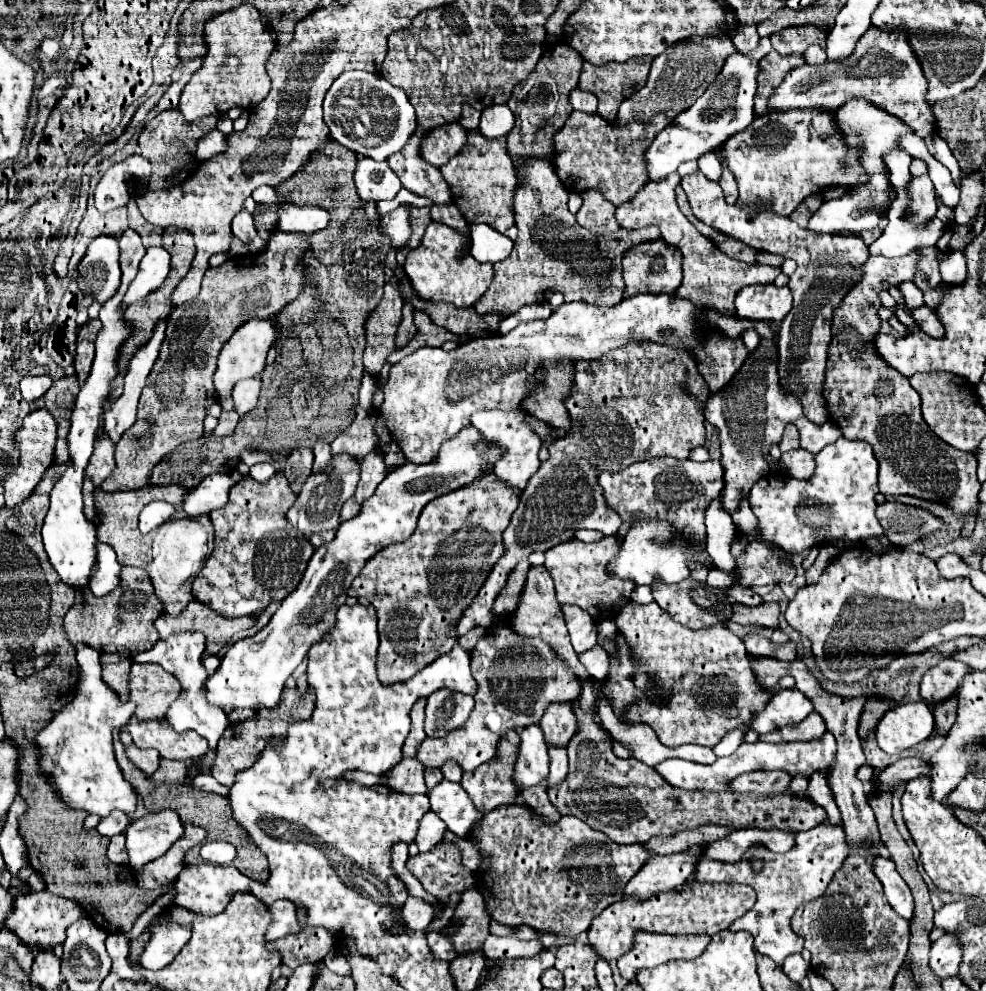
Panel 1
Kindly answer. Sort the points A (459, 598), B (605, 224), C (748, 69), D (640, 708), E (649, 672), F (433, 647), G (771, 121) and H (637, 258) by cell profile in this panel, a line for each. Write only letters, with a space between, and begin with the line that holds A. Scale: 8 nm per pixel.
A F
B
C
D E
G
H

